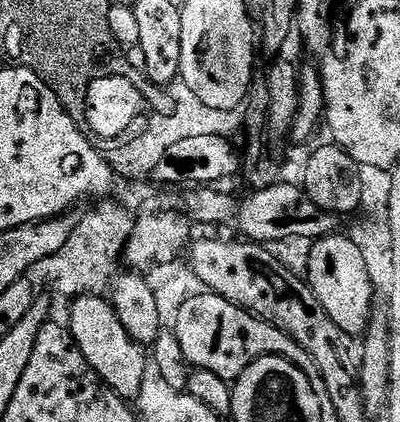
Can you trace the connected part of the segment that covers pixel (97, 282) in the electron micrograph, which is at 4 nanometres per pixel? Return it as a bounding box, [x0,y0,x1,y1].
[41,203,135,305]

